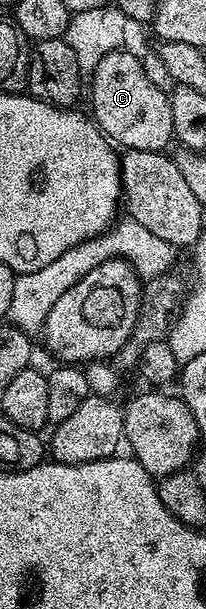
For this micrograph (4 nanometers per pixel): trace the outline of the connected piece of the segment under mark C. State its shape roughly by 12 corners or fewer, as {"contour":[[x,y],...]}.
{"contour":[[127,49],[92,68],[91,118],[117,148],[173,142],[169,92]]}

